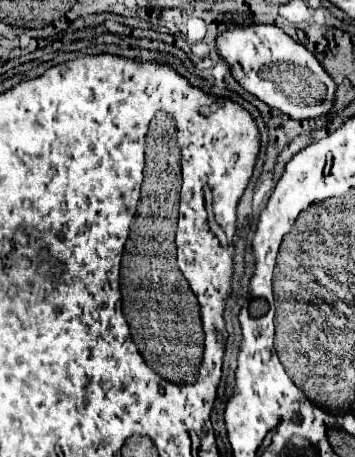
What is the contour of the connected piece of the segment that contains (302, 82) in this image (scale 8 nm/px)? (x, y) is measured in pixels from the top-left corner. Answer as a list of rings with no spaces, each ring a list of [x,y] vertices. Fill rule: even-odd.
[[[250,25],[250,27],[232,27],[218,35],[218,51],[228,61],[232,75],[240,81],[244,89],[254,93],[258,99],[262,99],[266,105],[280,109],[282,113],[290,115],[296,121],[304,119],[316,119],[316,117],[328,117],[334,101],[336,101],[336,81],[326,73],[322,63],[300,43],[296,43],[290,35],[286,35],[276,25]]]

